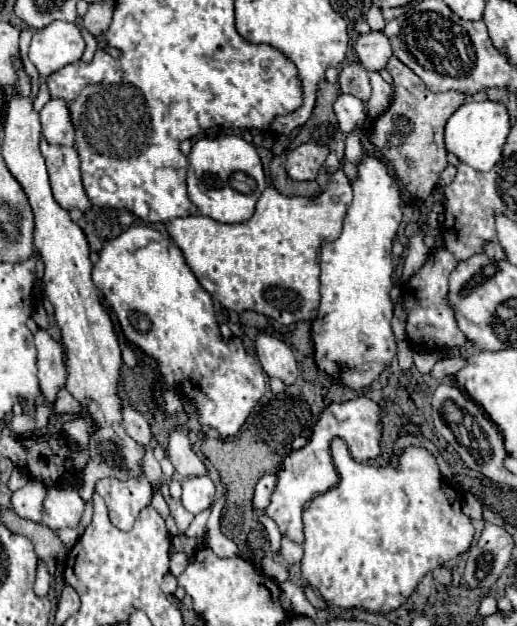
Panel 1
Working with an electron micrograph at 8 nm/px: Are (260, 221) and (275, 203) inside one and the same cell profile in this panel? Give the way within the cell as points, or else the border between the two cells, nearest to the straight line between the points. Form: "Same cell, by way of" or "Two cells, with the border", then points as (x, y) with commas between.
Same cell, by way of (270, 213)

